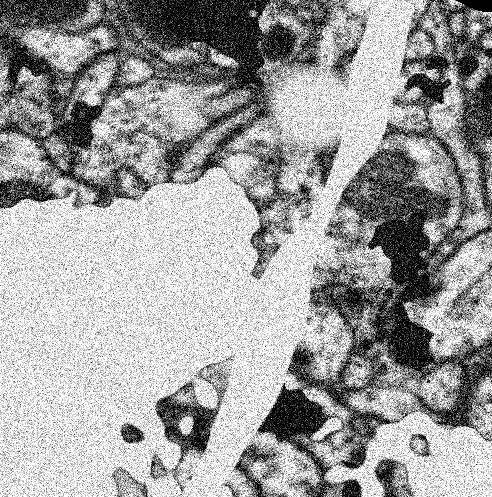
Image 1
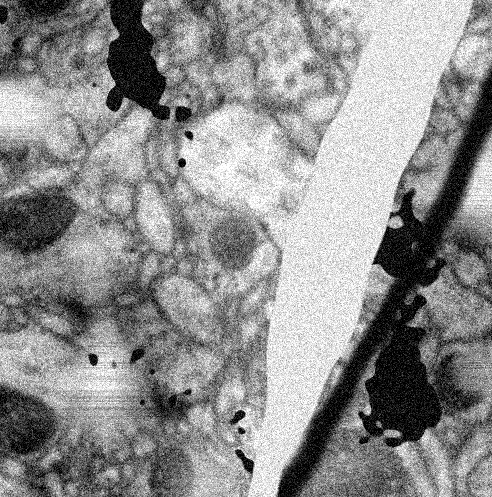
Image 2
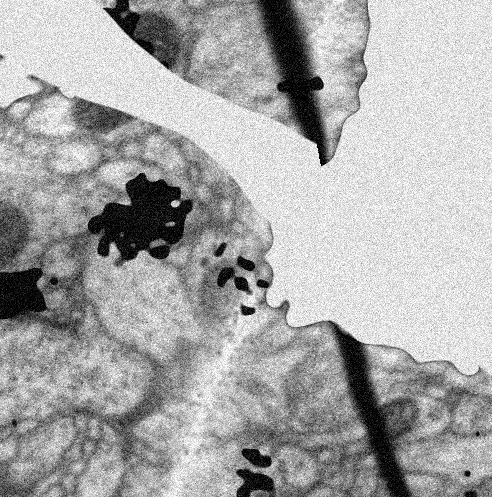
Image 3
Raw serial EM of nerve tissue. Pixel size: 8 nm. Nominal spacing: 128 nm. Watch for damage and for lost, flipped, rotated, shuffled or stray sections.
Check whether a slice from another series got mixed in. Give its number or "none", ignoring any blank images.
1

